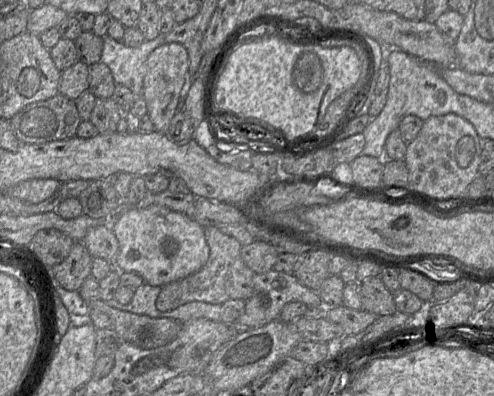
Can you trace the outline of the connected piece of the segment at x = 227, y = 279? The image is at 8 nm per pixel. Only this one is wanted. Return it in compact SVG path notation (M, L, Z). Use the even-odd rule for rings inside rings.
M215 226L204 228L206 242L210 250L206 264L192 275L163 285L155 303L159 311L172 311L192 301L223 304L230 299L247 300L252 295L255 273L244 263L241 257L242 245L240 242L224 234Z

